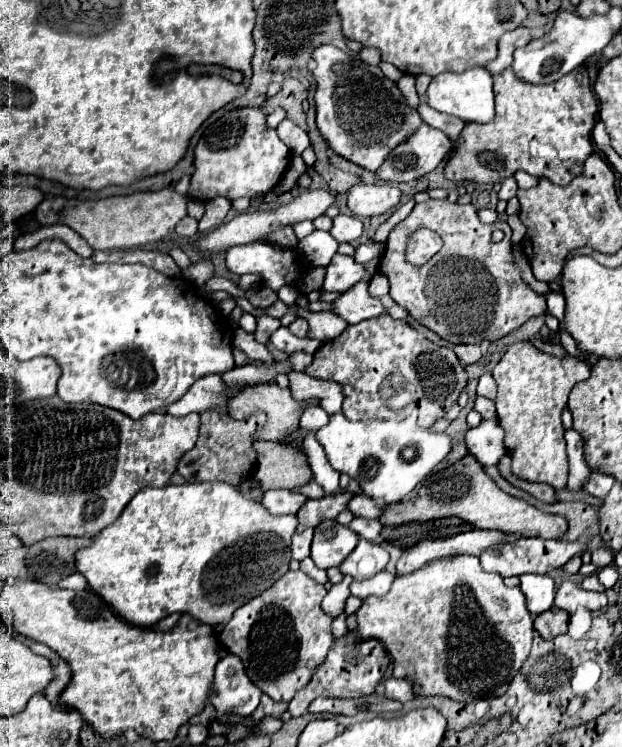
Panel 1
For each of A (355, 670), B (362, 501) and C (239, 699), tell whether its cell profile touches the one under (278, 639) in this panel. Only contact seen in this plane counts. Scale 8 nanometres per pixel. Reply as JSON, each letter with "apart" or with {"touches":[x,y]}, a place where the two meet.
{"A":{"touches":[317,667]},"B":"apart","C":{"touches":[245,671]}}

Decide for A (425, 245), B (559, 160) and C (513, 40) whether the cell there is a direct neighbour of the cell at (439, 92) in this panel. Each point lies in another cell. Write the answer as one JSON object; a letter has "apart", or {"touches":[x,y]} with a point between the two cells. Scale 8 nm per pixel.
{"A":"apart","B":{"touches":[462,118]},"C":{"touches":[488,70]}}

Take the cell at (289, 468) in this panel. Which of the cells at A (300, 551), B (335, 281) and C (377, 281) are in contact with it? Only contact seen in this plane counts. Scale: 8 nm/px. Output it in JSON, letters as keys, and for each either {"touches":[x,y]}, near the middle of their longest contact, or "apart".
{"A":"apart","B":"apart","C":"apart"}

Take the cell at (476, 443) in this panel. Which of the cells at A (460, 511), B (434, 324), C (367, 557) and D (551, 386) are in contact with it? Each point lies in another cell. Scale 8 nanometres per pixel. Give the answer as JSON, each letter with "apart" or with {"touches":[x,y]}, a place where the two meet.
{"A":{"touches":[476,460]},"B":"apart","C":"apart","D":{"touches":[505,434]}}

